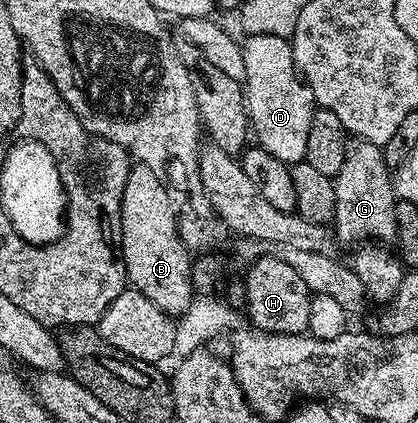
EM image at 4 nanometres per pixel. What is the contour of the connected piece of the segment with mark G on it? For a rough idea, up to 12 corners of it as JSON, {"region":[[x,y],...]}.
{"region":[[349,136],[335,240],[388,243],[396,187],[379,145]]}

